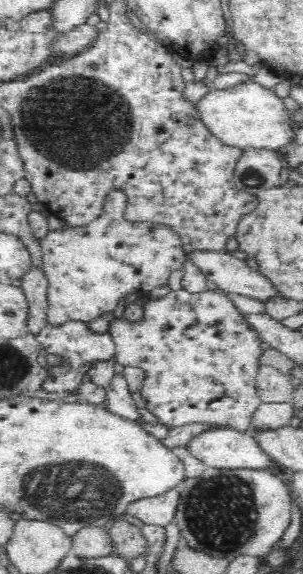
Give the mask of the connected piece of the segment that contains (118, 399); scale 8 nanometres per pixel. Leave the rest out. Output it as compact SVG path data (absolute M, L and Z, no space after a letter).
M114 373L114 376L110 378L108 386L105 388L106 402L104 407L114 415L135 421L140 425L142 418L136 412L138 407L134 406L132 402L130 392L124 390L124 377L122 373Z

